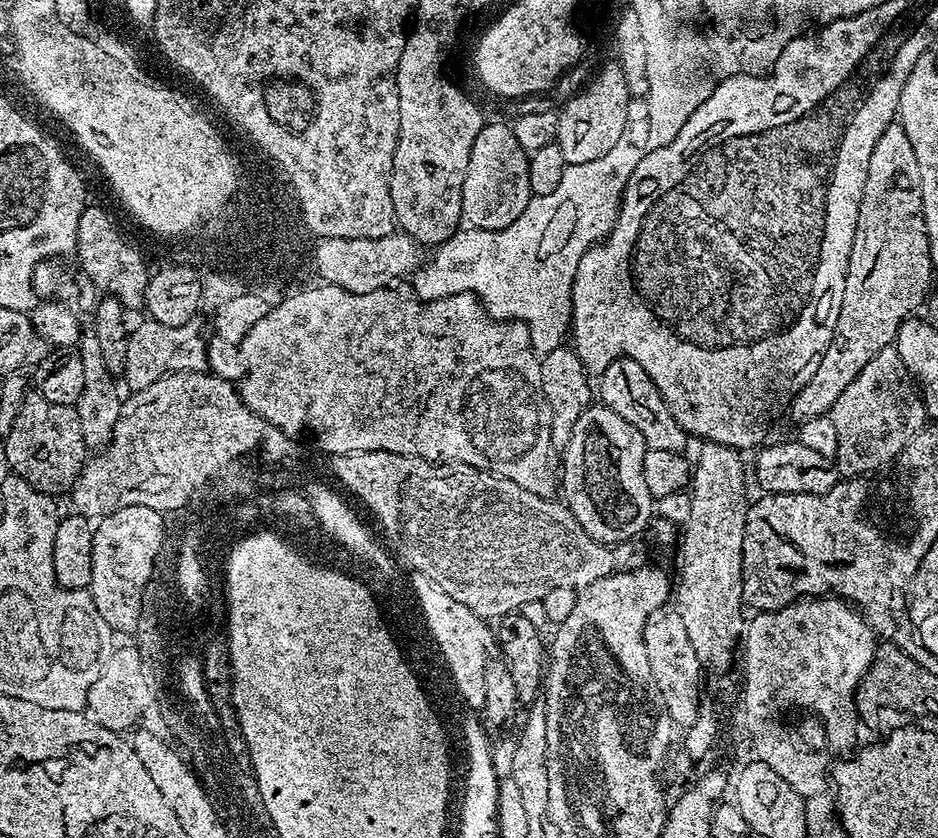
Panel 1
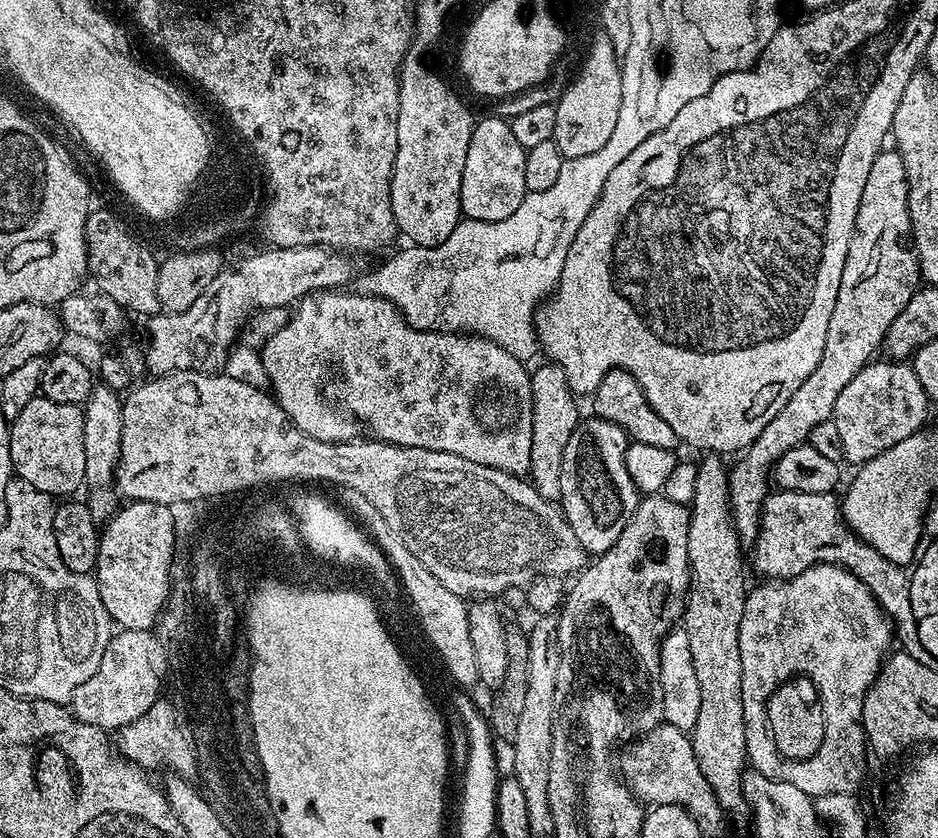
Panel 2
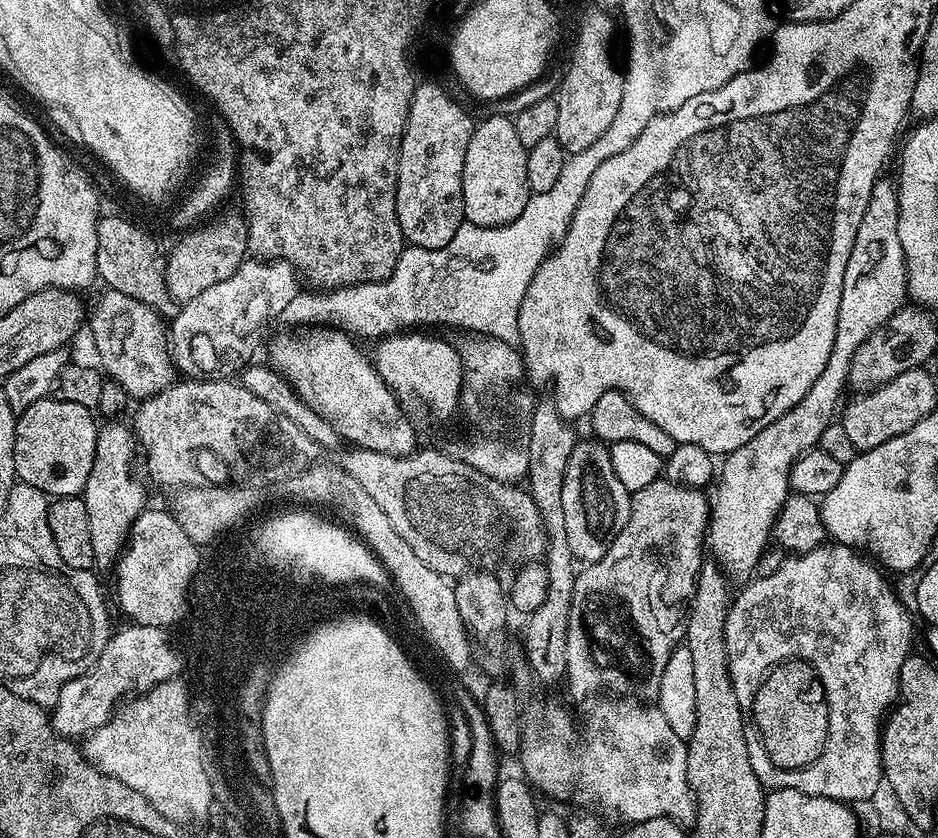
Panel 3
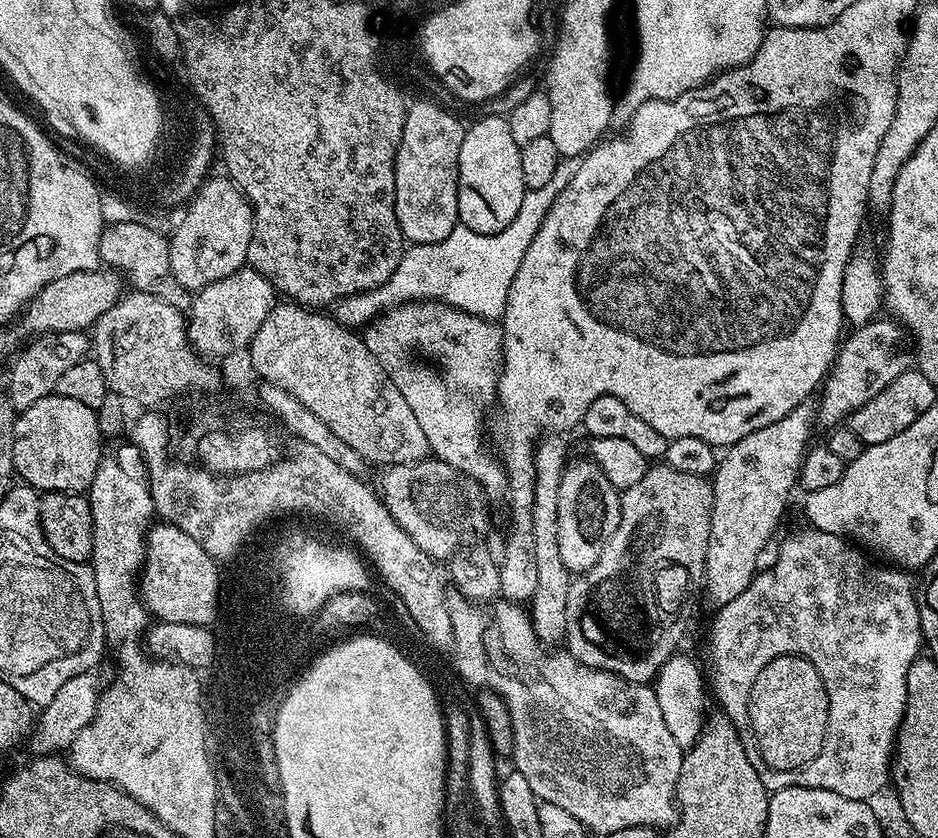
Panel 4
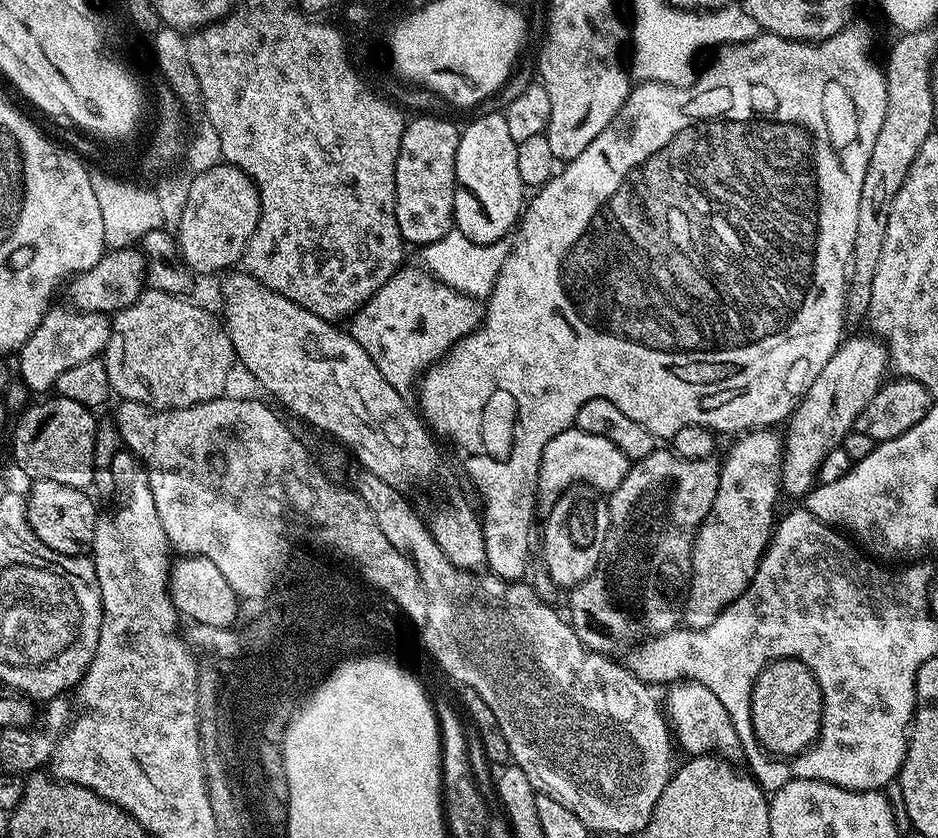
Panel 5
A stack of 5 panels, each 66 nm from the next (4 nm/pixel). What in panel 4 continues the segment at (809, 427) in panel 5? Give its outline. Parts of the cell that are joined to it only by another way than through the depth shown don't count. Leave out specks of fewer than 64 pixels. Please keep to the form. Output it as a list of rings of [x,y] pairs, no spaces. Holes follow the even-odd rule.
[[[873,318],[868,324],[853,327],[852,333],[849,336],[847,333],[846,339],[839,345],[828,375],[822,381],[820,408],[818,404],[819,423],[821,420],[827,426],[836,426],[847,421],[852,413],[870,402],[874,394],[882,394],[882,390],[886,390],[894,378],[909,371],[910,340],[905,329],[891,318],[880,319]]]

